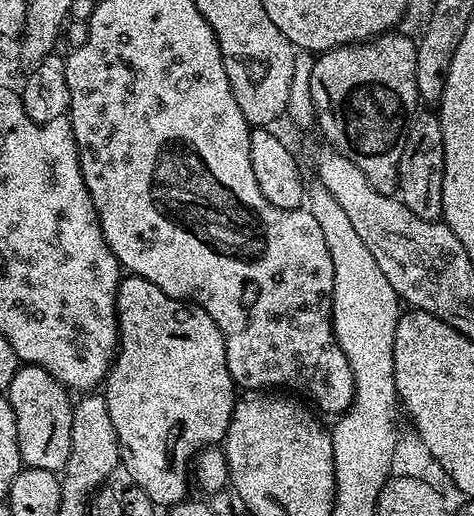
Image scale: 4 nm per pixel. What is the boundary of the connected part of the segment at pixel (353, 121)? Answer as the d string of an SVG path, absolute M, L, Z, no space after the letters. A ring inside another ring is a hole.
M391 30L360 44L348 44L314 56L312 66L312 102L316 128L322 131L329 147L348 158L368 178L368 182L380 194L392 196L398 190L397 166L404 151L407 125L411 110L420 104L416 86L416 62L418 46L412 39L401 36L401 31Z

